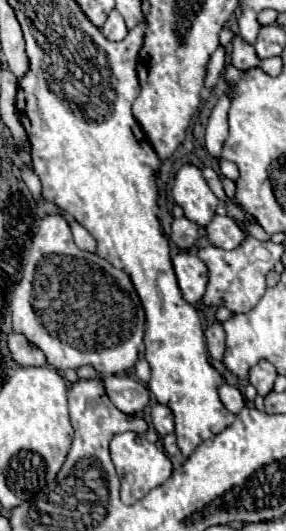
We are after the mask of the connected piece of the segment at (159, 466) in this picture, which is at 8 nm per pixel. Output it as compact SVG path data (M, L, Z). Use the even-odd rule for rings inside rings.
M124 432L112 438L110 442L110 458L120 476L120 498L124 504L134 504L144 498L152 488L164 484L172 474L172 464L168 456L156 444L148 442L144 434Z

